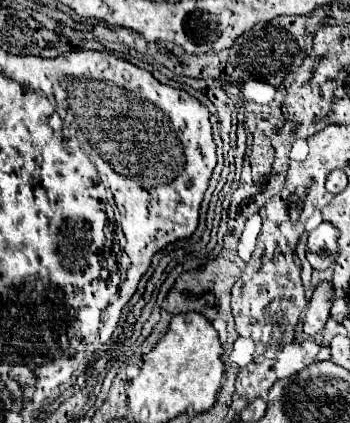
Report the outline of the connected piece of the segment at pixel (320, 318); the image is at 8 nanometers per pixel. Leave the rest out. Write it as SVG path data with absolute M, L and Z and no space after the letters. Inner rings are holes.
M320 282L304 318L304 332L308 336L314 336L324 328L330 312L330 298L332 298L332 286L326 282Z

